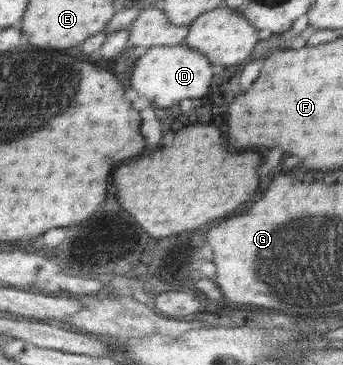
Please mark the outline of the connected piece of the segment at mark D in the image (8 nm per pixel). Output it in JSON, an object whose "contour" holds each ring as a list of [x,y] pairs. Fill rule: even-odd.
{"contour":[[[184,43],[174,46],[148,48],[136,63],[131,75],[131,87],[147,97],[157,107],[171,107],[183,99],[197,99],[209,93],[213,79],[213,64],[197,50],[191,49]]]}

